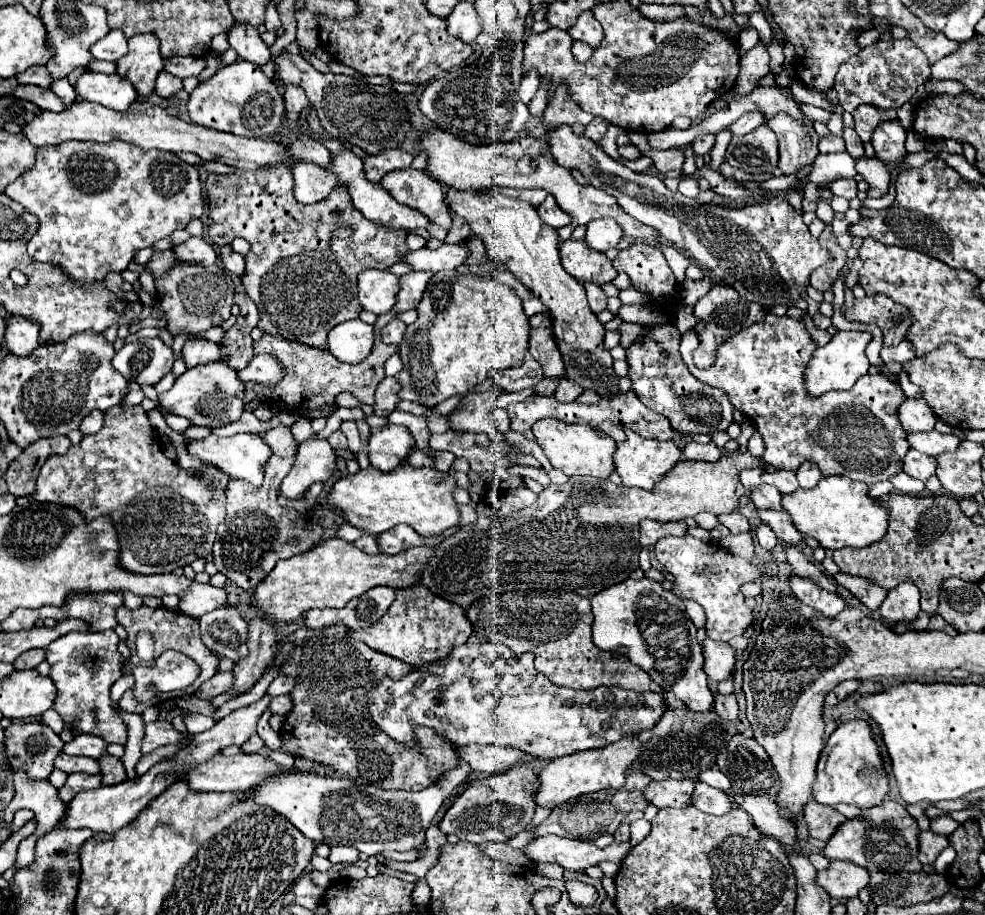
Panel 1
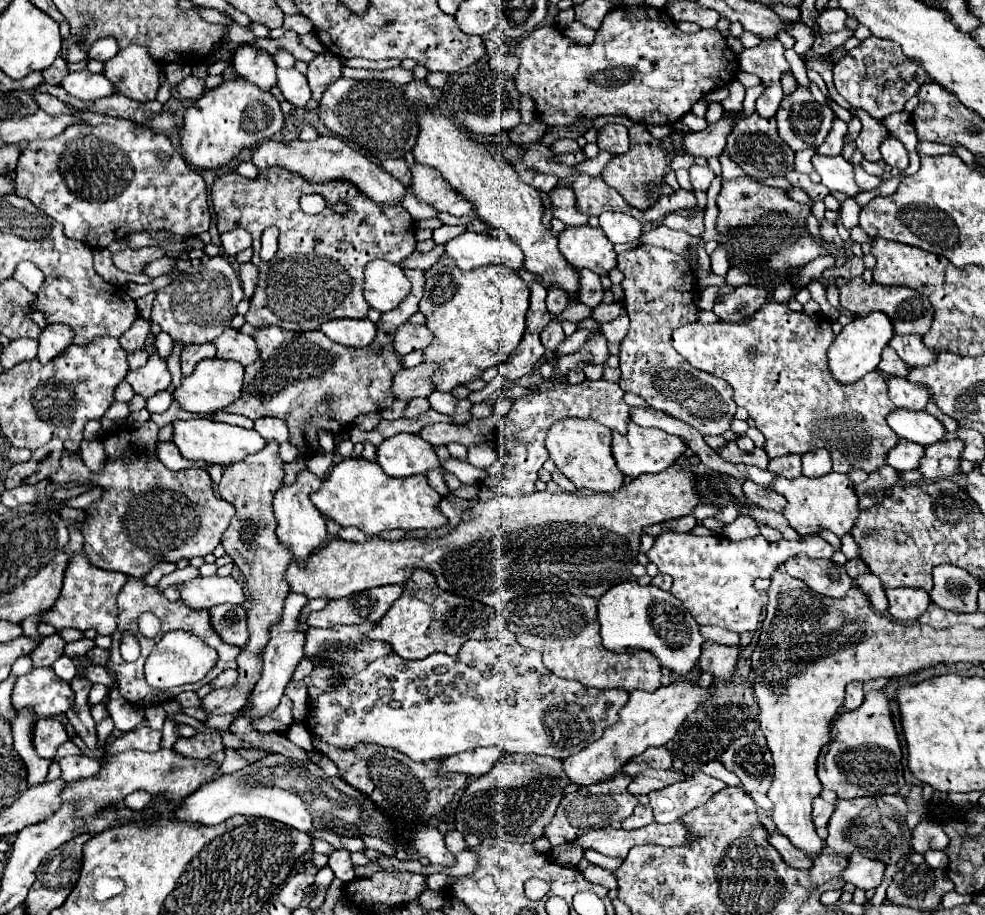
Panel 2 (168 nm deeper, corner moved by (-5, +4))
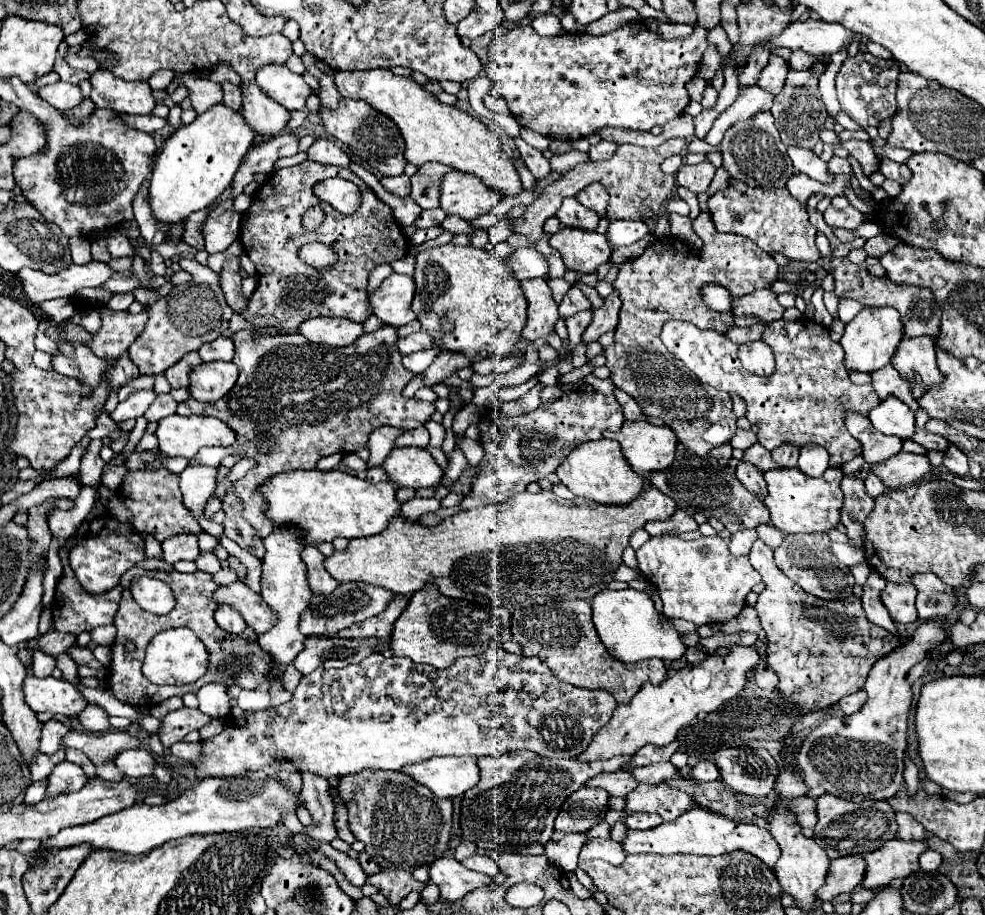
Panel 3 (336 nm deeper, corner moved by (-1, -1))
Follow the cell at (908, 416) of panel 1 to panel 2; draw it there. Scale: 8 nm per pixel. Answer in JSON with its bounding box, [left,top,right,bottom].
[887,376,929,410]

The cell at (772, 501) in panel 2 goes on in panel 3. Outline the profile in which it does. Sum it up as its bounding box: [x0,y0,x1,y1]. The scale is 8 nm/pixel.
[737,463,767,495]

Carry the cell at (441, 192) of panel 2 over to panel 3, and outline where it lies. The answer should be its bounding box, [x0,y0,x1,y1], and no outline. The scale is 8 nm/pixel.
[439,171,501,221]

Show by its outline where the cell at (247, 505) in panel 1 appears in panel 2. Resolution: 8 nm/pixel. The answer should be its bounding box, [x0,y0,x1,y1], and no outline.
[201,442,291,716]

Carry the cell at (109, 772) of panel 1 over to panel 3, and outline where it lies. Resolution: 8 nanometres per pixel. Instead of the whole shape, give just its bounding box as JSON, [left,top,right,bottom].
[57,653,79,685]

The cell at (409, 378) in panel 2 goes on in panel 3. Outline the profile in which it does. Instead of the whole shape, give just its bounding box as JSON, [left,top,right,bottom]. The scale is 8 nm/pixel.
[423,351,471,387]

